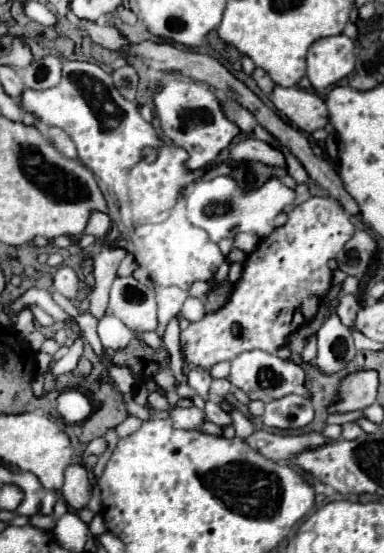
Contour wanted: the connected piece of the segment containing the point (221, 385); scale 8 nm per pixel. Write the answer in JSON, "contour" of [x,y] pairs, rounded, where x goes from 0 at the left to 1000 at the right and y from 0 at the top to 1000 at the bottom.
{"contour":[[[557,685],[552,700],[547,700],[547,711],[568,714],[568,718],[583,718],[589,711],[599,711],[599,703],[604,703],[604,693],[594,685]]]}

